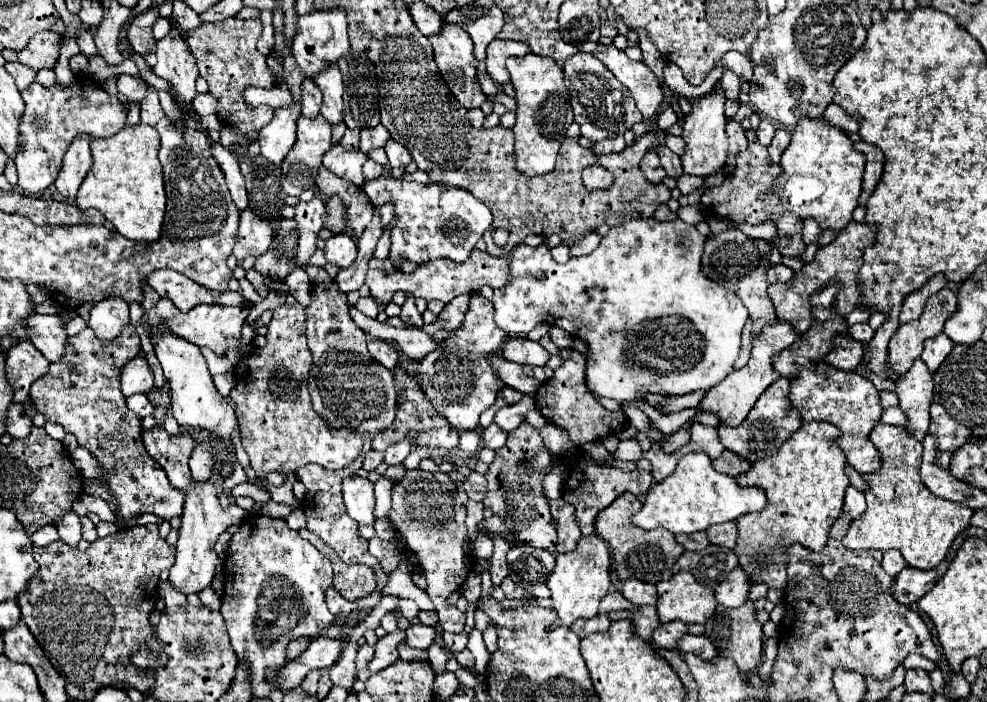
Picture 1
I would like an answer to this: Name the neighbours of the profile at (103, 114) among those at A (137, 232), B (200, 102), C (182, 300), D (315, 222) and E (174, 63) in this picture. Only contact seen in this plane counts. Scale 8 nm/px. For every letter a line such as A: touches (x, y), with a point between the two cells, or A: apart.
A: touches (110, 135)
B: apart
C: apart
D: apart
E: apart

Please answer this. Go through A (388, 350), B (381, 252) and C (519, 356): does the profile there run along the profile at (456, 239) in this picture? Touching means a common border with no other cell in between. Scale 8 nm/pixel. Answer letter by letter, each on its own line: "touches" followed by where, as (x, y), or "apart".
A: apart
B: touches (389, 239)
C: apart

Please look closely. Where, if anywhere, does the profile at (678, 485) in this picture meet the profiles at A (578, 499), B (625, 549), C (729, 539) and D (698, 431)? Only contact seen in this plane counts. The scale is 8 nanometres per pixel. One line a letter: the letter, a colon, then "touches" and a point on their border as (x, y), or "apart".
A: touches (648, 490)
B: touches (646, 529)
C: touches (720, 523)
D: touches (699, 452)

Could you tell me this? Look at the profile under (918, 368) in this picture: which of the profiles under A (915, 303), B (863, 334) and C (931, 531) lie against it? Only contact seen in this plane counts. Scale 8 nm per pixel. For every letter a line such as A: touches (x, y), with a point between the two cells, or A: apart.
A: apart
B: apart
C: touches (912, 434)

